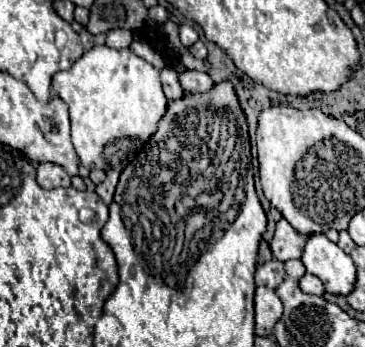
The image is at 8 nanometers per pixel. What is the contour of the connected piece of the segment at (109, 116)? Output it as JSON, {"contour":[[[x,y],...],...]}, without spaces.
{"contour":[[[92,47],[70,69],[52,77],[52,91],[70,107],[72,143],[80,163],[90,171],[122,171],[144,149],[166,111],[160,71],[130,49]]]}

